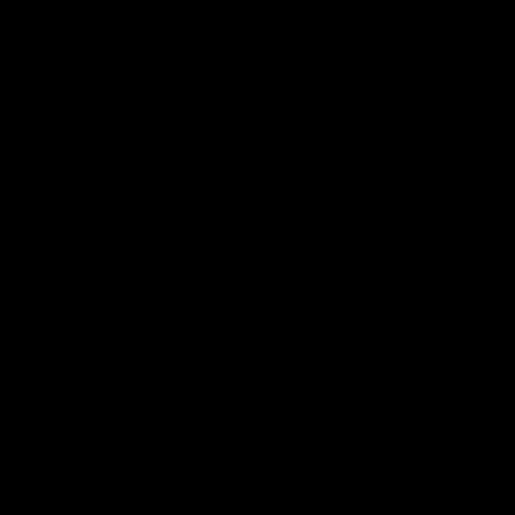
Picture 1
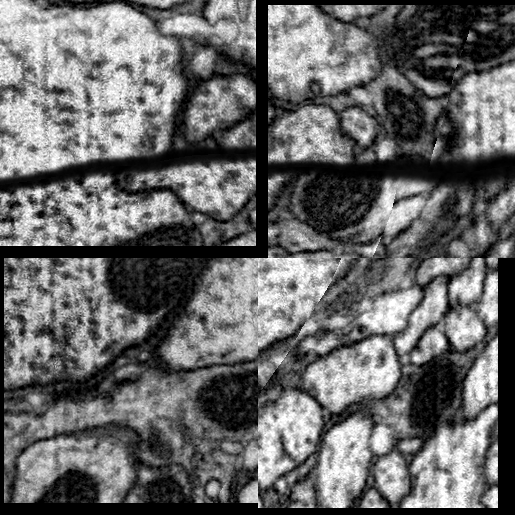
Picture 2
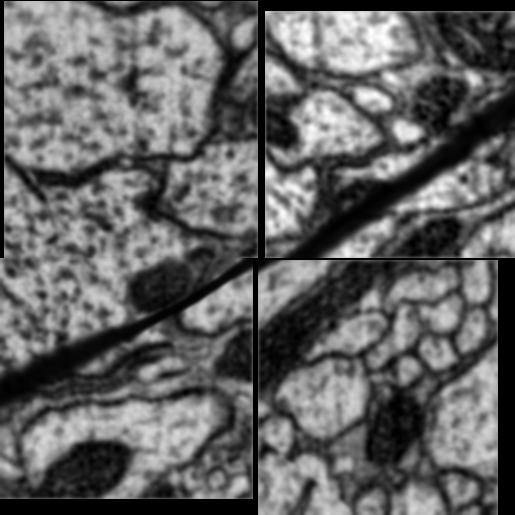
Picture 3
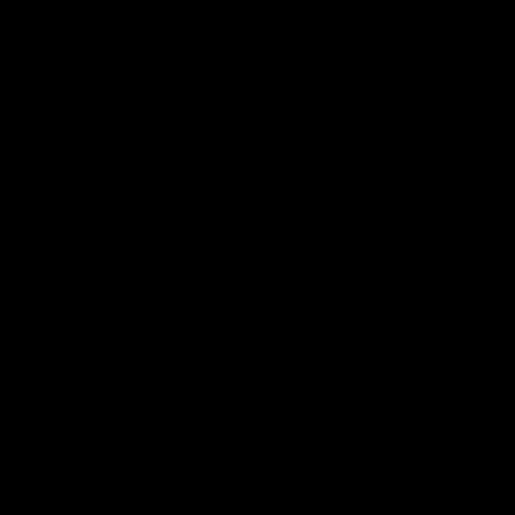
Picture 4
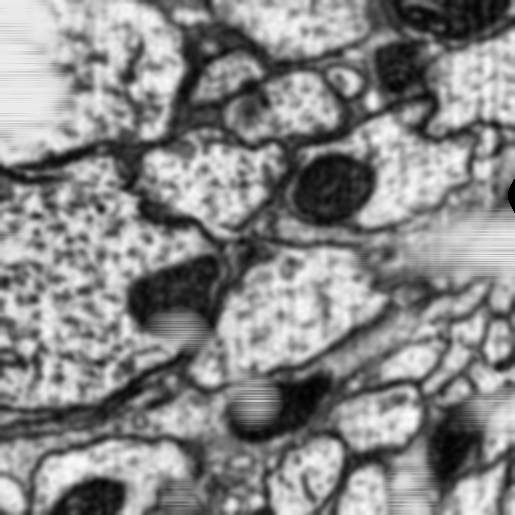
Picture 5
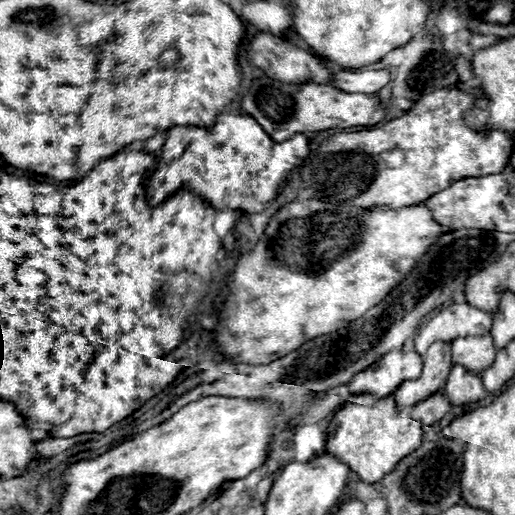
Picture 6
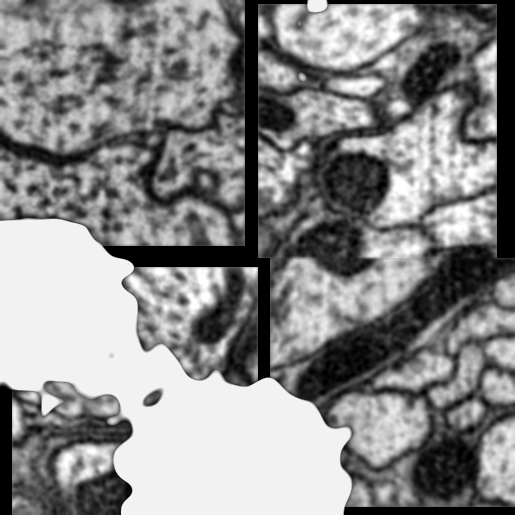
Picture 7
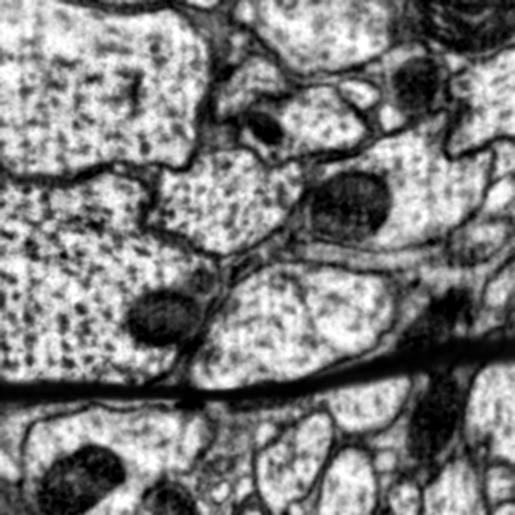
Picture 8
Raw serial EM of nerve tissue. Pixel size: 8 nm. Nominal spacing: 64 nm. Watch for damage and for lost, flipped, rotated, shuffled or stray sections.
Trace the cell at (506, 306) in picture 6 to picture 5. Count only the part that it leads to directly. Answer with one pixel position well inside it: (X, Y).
(505, 290)

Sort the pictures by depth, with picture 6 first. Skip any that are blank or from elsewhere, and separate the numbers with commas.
6, 7, 3, 8, 5, 2

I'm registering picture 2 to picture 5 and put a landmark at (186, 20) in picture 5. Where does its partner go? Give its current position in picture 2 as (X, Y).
(190, 34)

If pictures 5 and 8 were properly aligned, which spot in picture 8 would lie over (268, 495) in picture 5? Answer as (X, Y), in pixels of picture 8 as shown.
(256, 475)

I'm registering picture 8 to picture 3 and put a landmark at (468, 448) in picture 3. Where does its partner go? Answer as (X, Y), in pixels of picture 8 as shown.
(502, 445)

